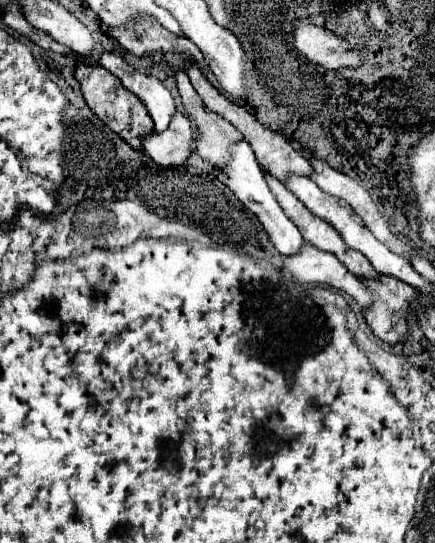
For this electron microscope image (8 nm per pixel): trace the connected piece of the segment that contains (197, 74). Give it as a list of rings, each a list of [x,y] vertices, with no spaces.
[[[187,64],[187,70],[185,70],[185,72],[187,72],[187,76],[191,78],[191,84],[193,84],[193,88],[197,90],[197,94],[201,96],[201,100],[205,102],[205,106],[207,106],[209,110],[217,112],[219,116],[223,116],[225,120],[229,120],[229,122],[243,134],[243,138],[251,144],[251,148],[253,148],[259,164],[261,164],[271,176],[275,176],[275,178],[279,178],[279,180],[283,182],[291,172],[301,174],[301,176],[309,176],[309,174],[311,174],[311,164],[309,164],[307,160],[303,160],[303,156],[301,156],[297,150],[293,150],[293,148],[289,146],[289,142],[287,142],[281,134],[277,134],[277,132],[273,132],[271,128],[259,124],[259,120],[257,120],[245,106],[241,106],[241,104],[231,102],[229,98],[225,98],[225,96],[205,78],[205,74],[203,74],[199,68],[195,68],[195,64]]]

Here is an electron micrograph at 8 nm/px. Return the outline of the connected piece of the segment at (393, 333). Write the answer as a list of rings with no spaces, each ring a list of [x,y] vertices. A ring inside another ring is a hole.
[[[379,274],[379,280],[363,280],[363,284],[375,292],[375,304],[363,308],[365,322],[373,334],[387,344],[403,342],[407,334],[407,308],[417,296],[415,288],[387,274]]]

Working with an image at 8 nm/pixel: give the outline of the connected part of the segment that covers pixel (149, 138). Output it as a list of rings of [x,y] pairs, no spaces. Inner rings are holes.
[[[177,112],[165,132],[151,132],[143,136],[143,150],[161,166],[177,166],[183,164],[195,150],[193,138],[195,134],[189,118]]]

